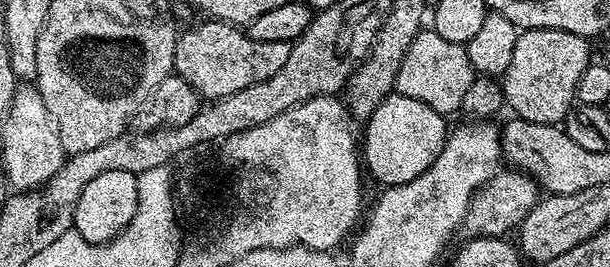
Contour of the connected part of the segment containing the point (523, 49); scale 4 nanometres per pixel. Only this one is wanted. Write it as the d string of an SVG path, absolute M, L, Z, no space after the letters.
M528 28L520 31L517 38L517 46L513 46L513 59L509 62L509 70L501 77L503 85L503 99L508 109L512 108L514 115L520 120L528 120L529 122L537 122L538 124L553 124L558 125L560 122L566 121L567 113L571 111L573 105L576 103L577 97L575 91L581 82L581 74L585 74L587 65L592 63L593 56L591 56L591 48L588 37L578 36L577 34L569 34L565 30L553 30L552 28Z

